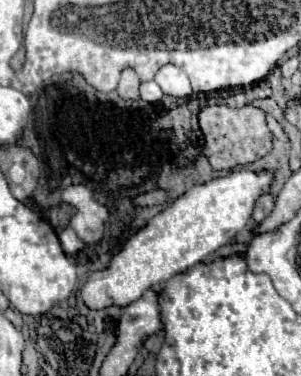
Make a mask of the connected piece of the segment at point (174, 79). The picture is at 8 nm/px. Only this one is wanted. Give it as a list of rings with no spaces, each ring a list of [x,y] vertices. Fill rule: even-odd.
[[[163,65],[159,73],[155,75],[157,85],[163,89],[165,95],[171,97],[189,97],[191,95],[191,83],[187,75],[175,67],[175,65]]]

